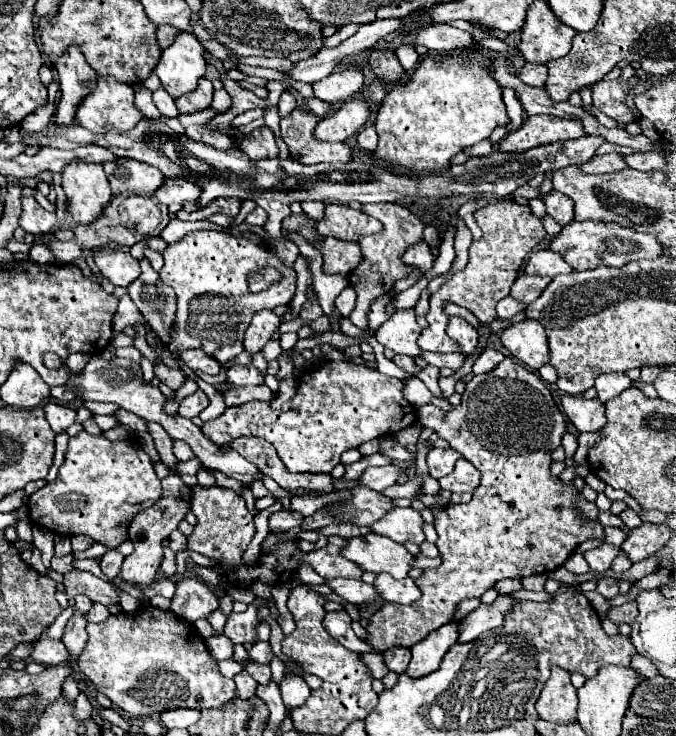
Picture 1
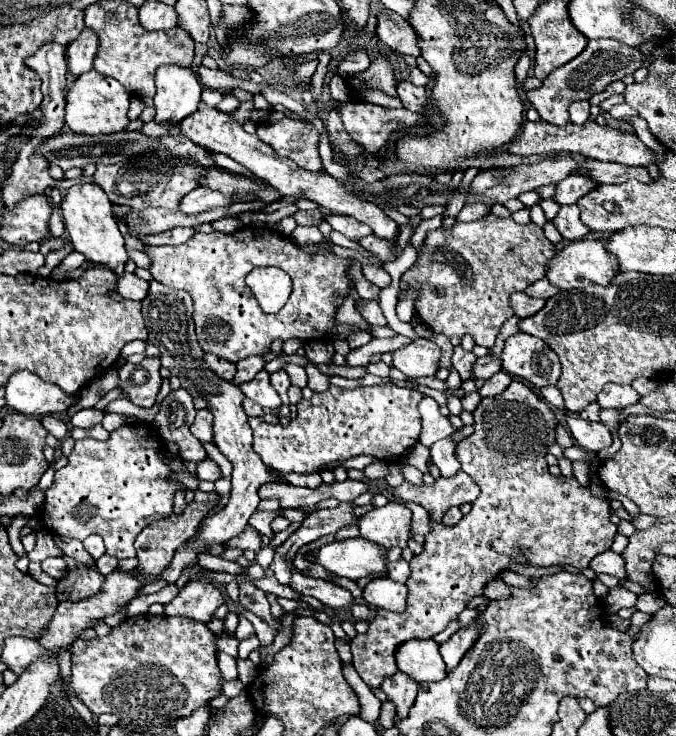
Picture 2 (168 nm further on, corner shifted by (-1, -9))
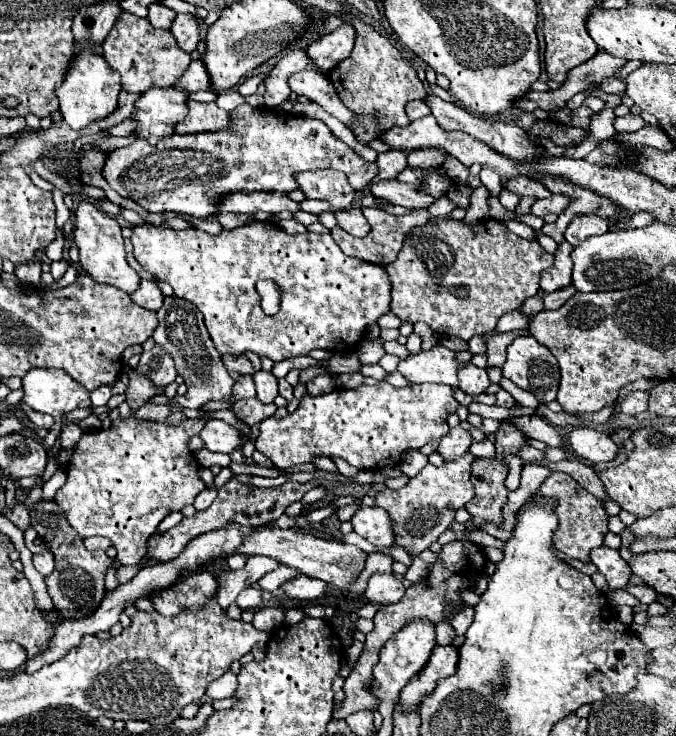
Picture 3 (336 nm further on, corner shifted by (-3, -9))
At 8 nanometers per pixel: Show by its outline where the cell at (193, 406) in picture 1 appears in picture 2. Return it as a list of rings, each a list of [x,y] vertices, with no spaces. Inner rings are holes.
[[[201,408],[201,410],[197,410],[195,422],[191,424],[191,434],[201,442],[213,442],[211,424],[213,424],[213,416],[209,416],[207,408]]]

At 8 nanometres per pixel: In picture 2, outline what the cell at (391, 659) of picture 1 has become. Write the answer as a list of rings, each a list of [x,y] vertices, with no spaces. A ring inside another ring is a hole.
[[[397,672],[389,678],[383,680],[381,690],[387,694],[387,698],[395,704],[397,708],[397,716],[407,716],[417,690],[419,690],[419,682],[415,682],[411,676],[407,676],[405,672]]]

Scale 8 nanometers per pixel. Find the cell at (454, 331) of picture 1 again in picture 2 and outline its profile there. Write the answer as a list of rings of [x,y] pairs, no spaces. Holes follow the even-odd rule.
[[[455,346],[455,352],[453,352],[453,368],[461,374],[461,380],[471,378],[471,368],[473,368],[473,362],[475,360],[477,360],[477,356],[473,352],[467,352],[461,346]]]

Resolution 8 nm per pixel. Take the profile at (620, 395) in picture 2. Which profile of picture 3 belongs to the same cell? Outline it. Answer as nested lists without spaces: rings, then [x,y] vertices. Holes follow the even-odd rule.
[[[631,392],[621,402],[621,412],[627,416],[639,416],[649,406],[649,392]]]

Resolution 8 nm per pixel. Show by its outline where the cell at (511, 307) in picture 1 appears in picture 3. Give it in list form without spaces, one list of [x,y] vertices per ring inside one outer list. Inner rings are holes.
[[[573,284],[557,290],[557,292],[551,292],[551,294],[543,294],[543,304],[547,310],[555,310],[555,308],[561,308],[571,296],[575,296],[577,290]]]

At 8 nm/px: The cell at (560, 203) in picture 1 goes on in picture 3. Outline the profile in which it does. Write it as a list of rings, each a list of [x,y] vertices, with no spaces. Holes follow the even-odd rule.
[[[577,216],[573,224],[565,230],[565,240],[573,246],[579,246],[585,238],[595,234],[605,234],[609,230],[607,220],[599,220],[597,216]]]

